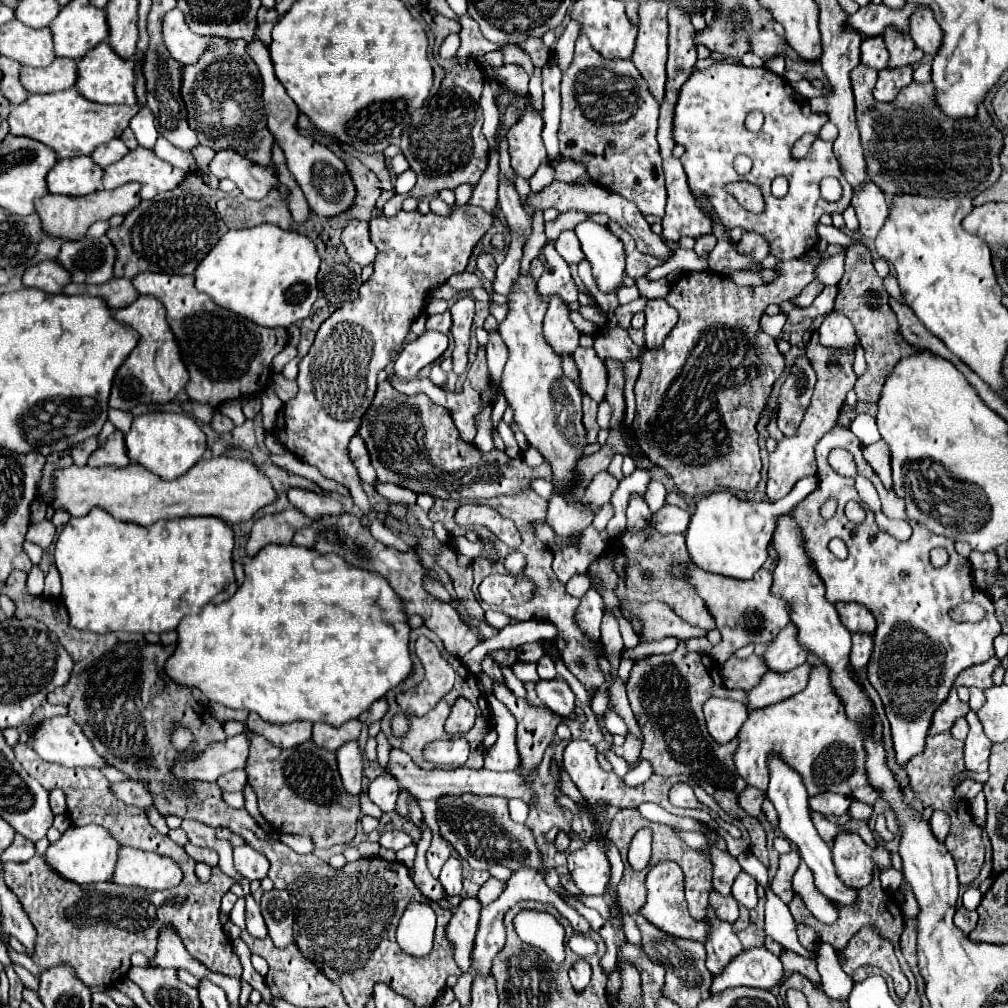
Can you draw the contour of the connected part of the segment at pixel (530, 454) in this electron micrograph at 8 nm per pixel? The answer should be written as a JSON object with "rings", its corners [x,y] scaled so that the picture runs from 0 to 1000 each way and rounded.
{"rings":[[[528,442],[519,448],[519,455],[527,463],[536,462],[540,458],[540,454],[537,449]]]}

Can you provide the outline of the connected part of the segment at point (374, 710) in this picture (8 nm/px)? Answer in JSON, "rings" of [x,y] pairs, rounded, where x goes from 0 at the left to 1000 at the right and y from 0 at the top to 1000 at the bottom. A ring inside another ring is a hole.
{"rings":[[[377,693],[377,695],[373,695],[361,709],[357,709],[355,713],[357,713],[359,717],[363,717],[363,719],[369,719],[369,717],[373,717],[373,715],[379,713],[379,709],[383,707],[383,703],[385,703],[383,693]]]}

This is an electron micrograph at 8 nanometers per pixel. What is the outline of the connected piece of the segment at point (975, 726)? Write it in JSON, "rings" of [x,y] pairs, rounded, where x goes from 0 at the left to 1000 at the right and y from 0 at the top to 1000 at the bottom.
{"rings":[[[962,705],[958,709],[958,715],[962,719],[960,731],[958,731],[958,741],[956,741],[956,755],[958,755],[958,763],[972,767],[980,763],[980,751],[982,751],[982,733],[976,729],[976,723],[972,721],[970,709],[966,705]]]}

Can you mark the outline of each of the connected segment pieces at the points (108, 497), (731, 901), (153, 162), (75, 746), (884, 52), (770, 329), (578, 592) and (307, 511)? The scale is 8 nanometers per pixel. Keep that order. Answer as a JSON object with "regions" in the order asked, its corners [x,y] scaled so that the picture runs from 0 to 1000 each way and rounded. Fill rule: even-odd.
{"regions":[[[[214,453],[214,455],[198,455],[187,469],[179,475],[163,477],[155,475],[149,467],[143,467],[139,461],[127,463],[67,463],[56,469],[56,495],[54,505],[63,503],[71,513],[79,513],[87,509],[91,503],[99,501],[115,515],[131,517],[139,521],[151,521],[159,515],[175,515],[175,513],[194,513],[194,511],[210,511],[218,513],[224,519],[242,519],[252,513],[254,507],[274,497],[274,487],[270,487],[270,479],[266,479],[260,467],[254,467],[250,459],[234,453]]],[[[706,884],[702,896],[708,900],[710,908],[712,908],[716,914],[728,916],[728,914],[732,912],[732,896],[730,896],[728,890],[718,890],[718,888]]],[[[137,146],[123,158],[103,168],[103,188],[113,188],[123,182],[137,180],[141,184],[139,195],[151,197],[161,189],[175,188],[177,182],[183,182],[183,176],[183,170],[157,158],[151,148]]],[[[69,711],[44,713],[40,723],[32,729],[32,741],[48,757],[63,761],[93,761],[97,765],[107,761],[107,757],[95,749],[81,721]]],[[[867,35],[865,39],[857,39],[853,47],[853,59],[857,64],[867,68],[877,68],[881,64],[881,49],[877,47],[877,37]]],[[[758,311],[754,320],[756,320],[756,326],[758,326],[762,332],[766,332],[766,334],[772,334],[772,332],[774,332],[774,328],[776,328],[776,324],[778,324],[778,320],[780,320],[780,314],[776,313],[776,316],[768,316],[766,313]]],[[[569,570],[563,578],[562,578],[562,586],[567,590],[567,592],[577,592],[583,584],[585,584],[585,578],[583,578],[583,570]]],[[[286,485],[286,495],[310,517],[321,513],[321,511],[339,511],[341,503],[337,497],[325,493],[325,491],[315,491],[304,485]]]]}

